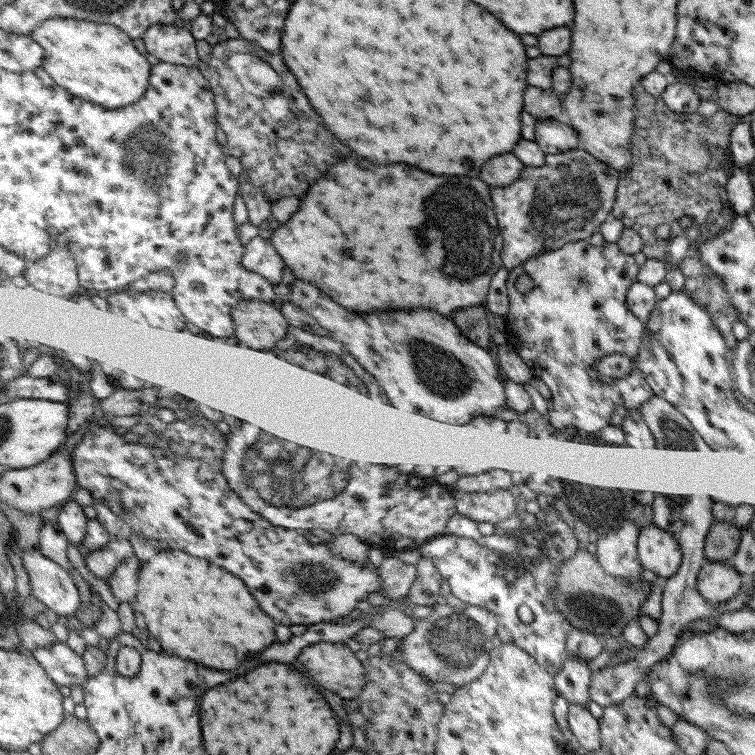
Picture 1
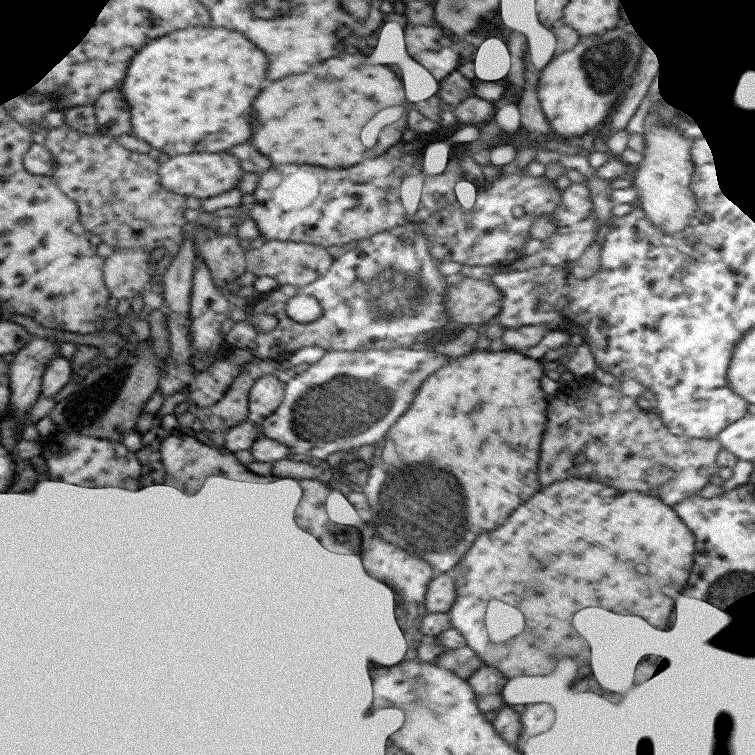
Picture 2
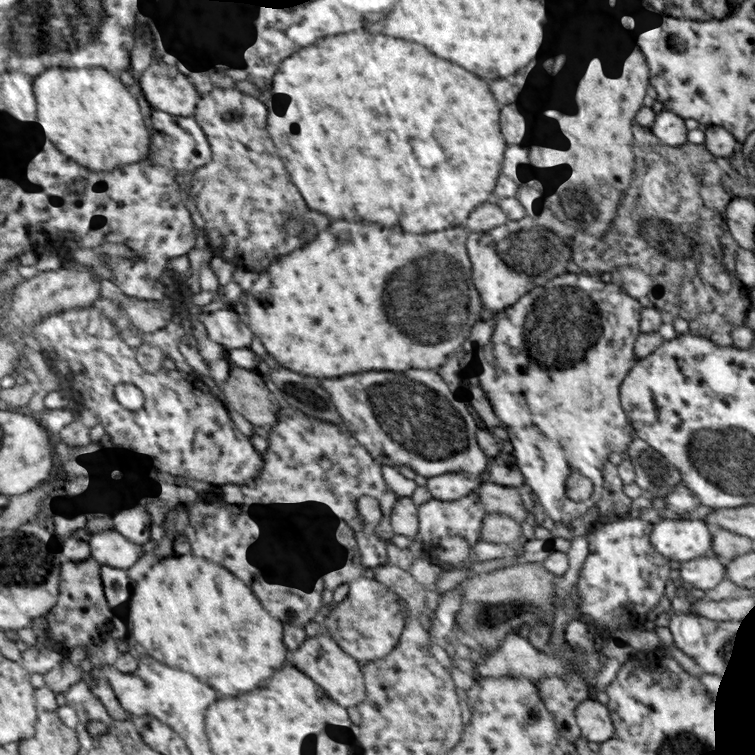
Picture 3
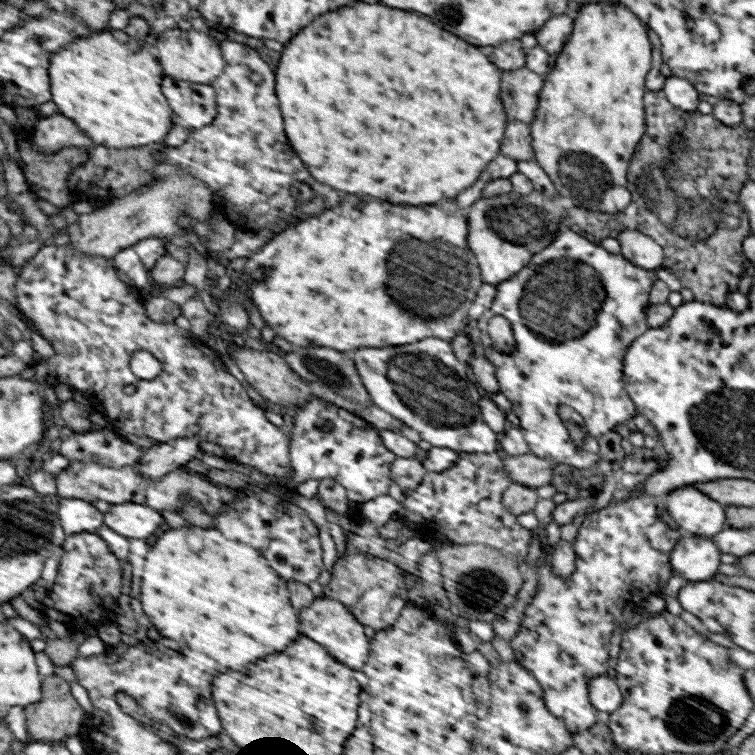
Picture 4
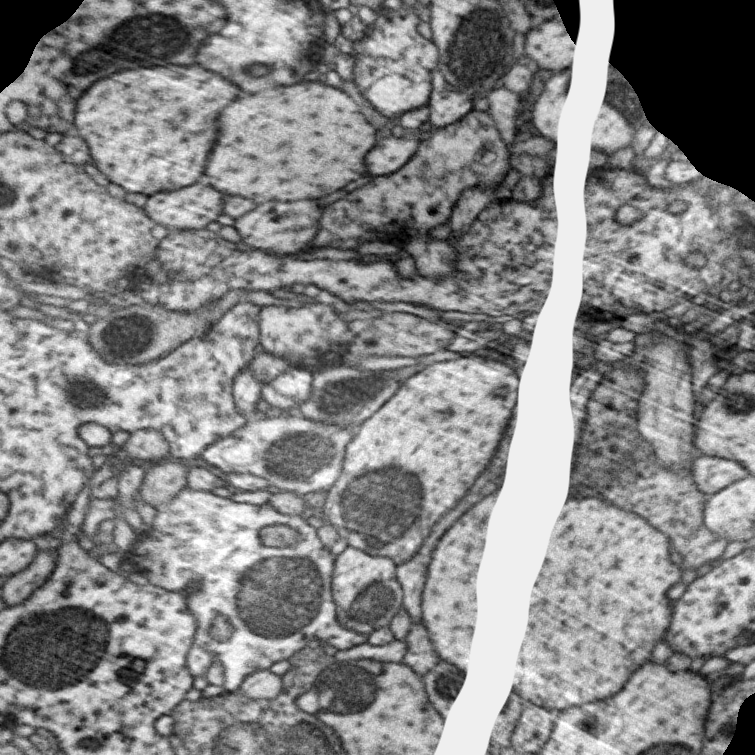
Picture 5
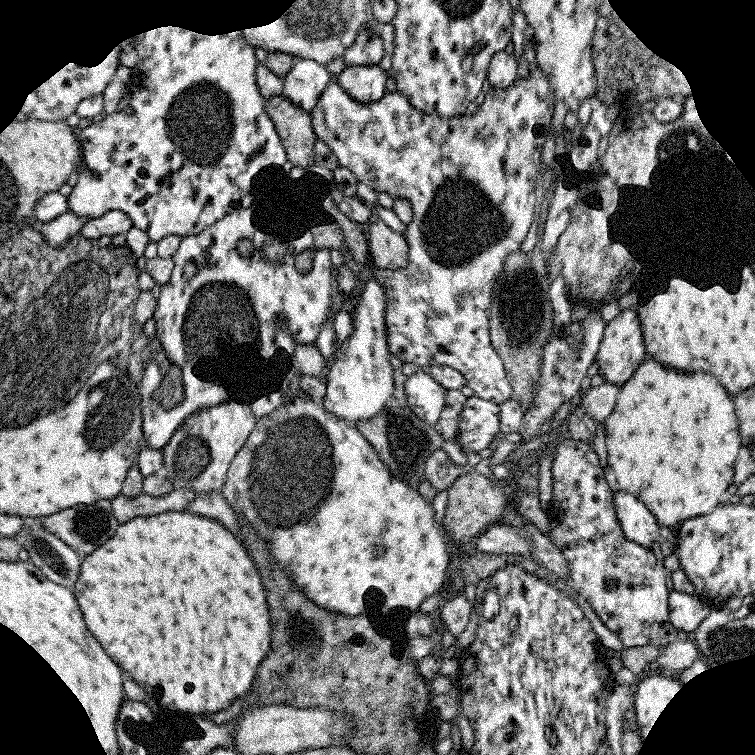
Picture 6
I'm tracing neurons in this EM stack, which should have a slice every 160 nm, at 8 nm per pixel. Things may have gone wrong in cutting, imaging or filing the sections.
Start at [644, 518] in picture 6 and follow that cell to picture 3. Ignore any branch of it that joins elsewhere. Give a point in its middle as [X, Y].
[110, 548]

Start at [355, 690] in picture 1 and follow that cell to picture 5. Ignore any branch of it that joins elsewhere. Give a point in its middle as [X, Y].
[192, 207]

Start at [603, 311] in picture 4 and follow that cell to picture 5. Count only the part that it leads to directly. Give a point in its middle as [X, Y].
[276, 596]

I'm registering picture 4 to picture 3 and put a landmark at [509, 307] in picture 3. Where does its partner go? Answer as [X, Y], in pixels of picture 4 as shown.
[519, 277]

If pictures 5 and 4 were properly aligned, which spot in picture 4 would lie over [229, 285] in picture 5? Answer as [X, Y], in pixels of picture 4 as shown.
[359, 534]

